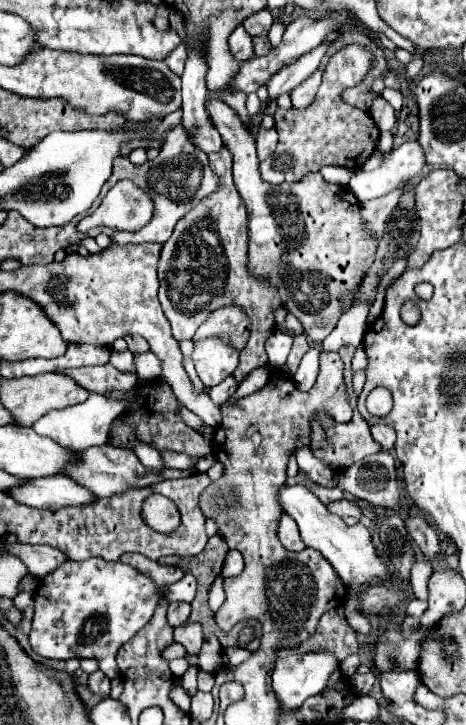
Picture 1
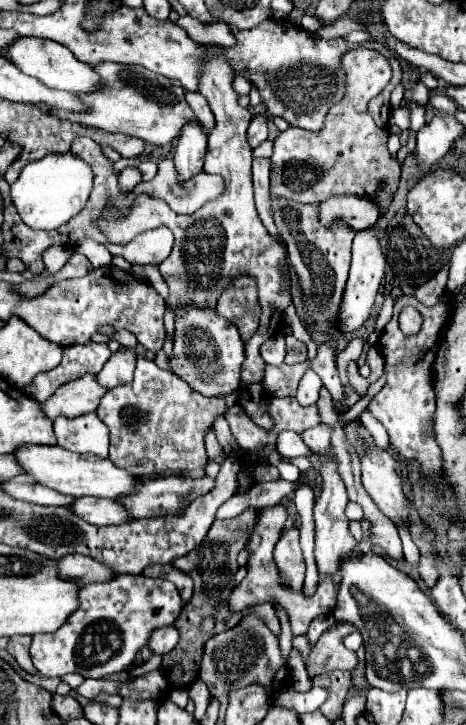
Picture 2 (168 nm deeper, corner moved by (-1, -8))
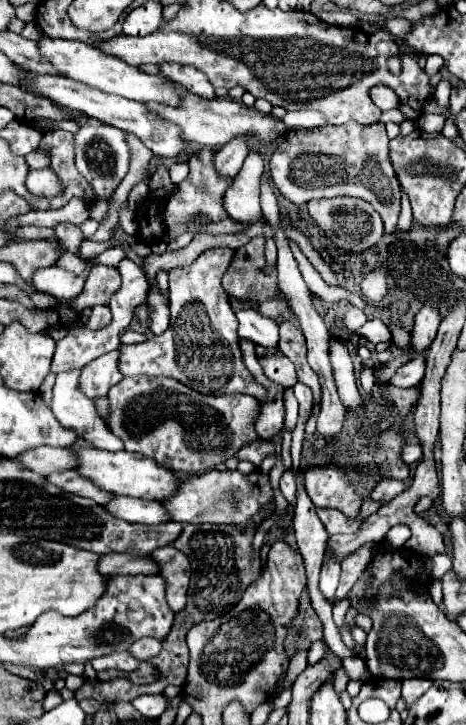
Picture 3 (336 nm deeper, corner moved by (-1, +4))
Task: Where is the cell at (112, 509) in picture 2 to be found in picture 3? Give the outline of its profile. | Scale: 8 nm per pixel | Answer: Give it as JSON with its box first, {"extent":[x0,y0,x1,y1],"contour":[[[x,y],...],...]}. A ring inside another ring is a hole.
{"extent":[105,496,171,524],"contour":[[[115,496],[115,500],[111,500],[105,508],[113,516],[123,518],[127,522],[137,522],[137,524],[165,524],[165,522],[171,522],[171,516],[167,516],[167,510],[163,510],[163,504],[155,502],[155,500]]]}

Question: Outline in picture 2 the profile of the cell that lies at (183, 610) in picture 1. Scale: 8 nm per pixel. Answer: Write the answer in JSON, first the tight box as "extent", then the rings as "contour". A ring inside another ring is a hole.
{"extent":[149,626,179,654],"contour":[[[167,626],[167,628],[157,628],[149,640],[149,648],[155,654],[167,654],[175,648],[179,640],[179,632],[175,626]]]}

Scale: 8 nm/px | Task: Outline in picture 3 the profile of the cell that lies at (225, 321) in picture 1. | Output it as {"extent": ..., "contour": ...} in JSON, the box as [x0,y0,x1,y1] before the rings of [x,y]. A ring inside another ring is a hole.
{"extent":[223,236,291,318],"contour":[[[265,236],[253,238],[247,246],[243,246],[241,250],[235,252],[235,258],[233,258],[231,266],[223,276],[223,288],[225,288],[227,294],[231,294],[239,300],[249,298],[249,302],[253,302],[257,306],[259,314],[269,316],[269,318],[277,318],[279,314],[291,310],[291,306],[287,304],[287,298],[283,296],[283,292],[279,292],[277,268],[269,266],[267,260],[265,260]]]}

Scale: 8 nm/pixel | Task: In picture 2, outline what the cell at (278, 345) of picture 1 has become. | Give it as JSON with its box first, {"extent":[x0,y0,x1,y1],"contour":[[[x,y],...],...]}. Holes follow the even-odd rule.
{"extent":[261,334,285,366],"contour":[[[277,334],[273,338],[269,338],[263,346],[261,346],[261,356],[267,364],[271,366],[281,366],[285,362],[285,336]]]}

